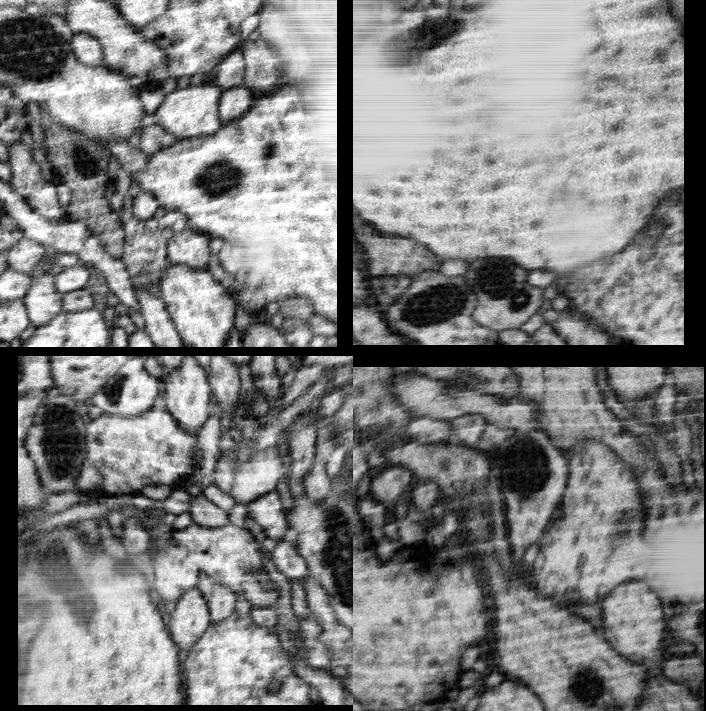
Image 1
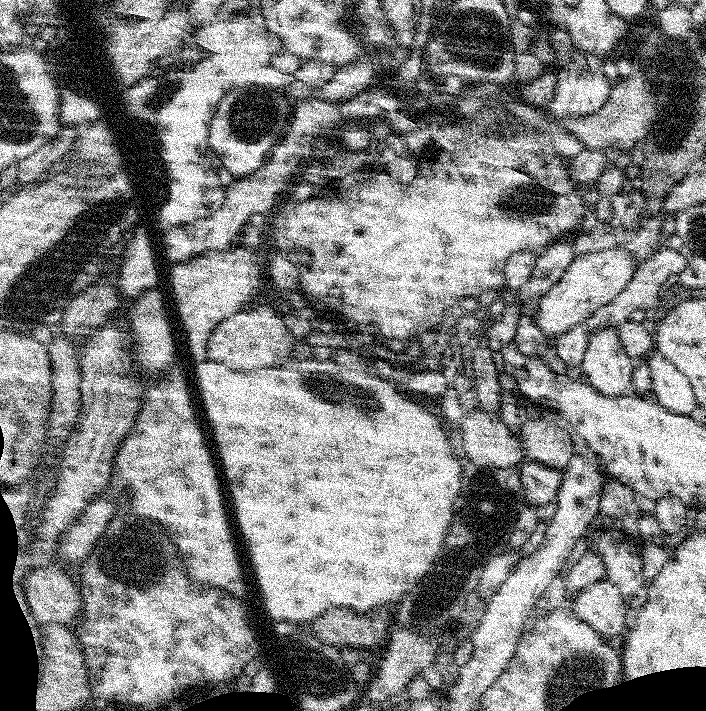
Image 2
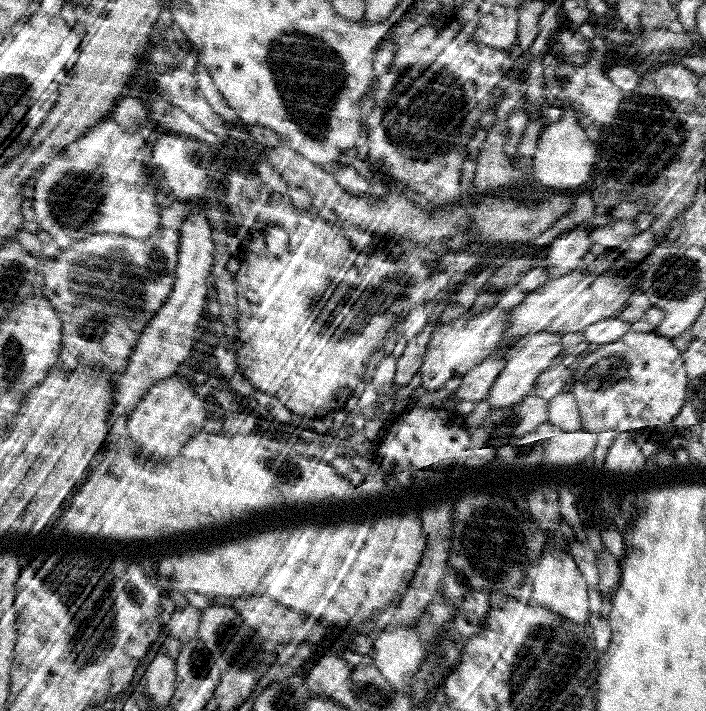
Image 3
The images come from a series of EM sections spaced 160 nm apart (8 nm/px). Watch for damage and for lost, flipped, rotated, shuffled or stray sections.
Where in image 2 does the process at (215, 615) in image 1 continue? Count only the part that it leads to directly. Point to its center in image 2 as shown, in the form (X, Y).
(590, 570)

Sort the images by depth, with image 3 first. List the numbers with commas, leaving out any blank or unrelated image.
3, 2, 1

